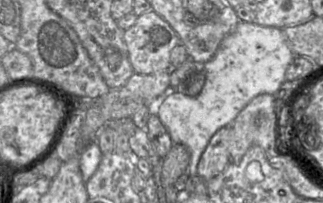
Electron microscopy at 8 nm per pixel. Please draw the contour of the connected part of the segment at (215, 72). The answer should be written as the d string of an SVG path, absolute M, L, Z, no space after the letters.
M239 21L236 28L221 41L215 55L204 65L199 65L205 72L205 84L197 96L190 97L174 88L168 88L168 96L157 107L157 115L172 142L182 144L187 148L190 155L188 176L193 178L197 175L200 157L212 136L219 129L230 126L240 111L256 96L274 95L279 90L285 82L286 70L294 58L295 55L288 45L283 29Z

